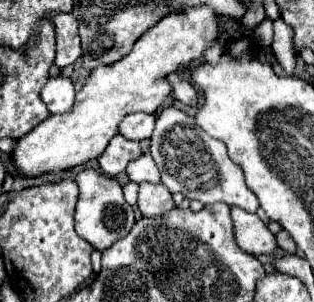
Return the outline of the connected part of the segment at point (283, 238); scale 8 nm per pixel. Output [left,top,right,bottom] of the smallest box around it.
[275,231,297,253]

